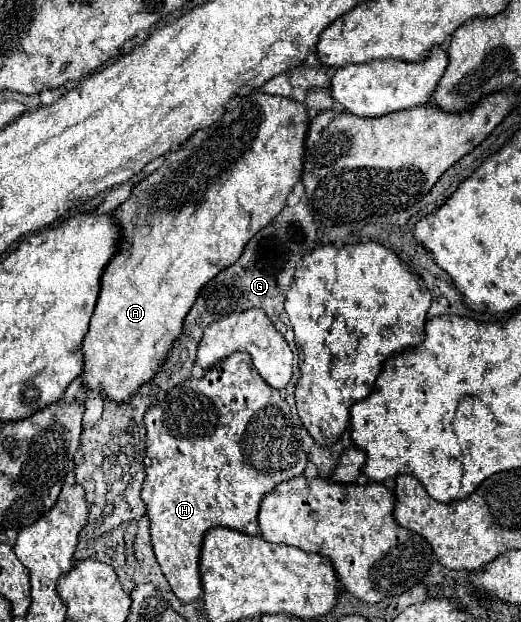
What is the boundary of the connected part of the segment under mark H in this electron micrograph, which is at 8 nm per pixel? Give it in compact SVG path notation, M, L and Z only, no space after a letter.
M234 353L230 357L226 357L224 361L218 363L218 367L210 369L204 373L202 379L188 379L182 385L174 387L174 391L160 401L156 407L152 407L146 415L144 415L144 425L146 425L146 457L144 457L144 467L146 467L146 481L144 481L144 489L142 489L142 499L146 503L148 509L148 519L150 519L150 533L152 533L152 547L156 553L156 559L160 563L162 573L166 575L174 595L184 601L184 603L192 603L198 601L202 597L202 579L200 579L200 549L202 549L202 541L204 535L208 533L208 529L212 527L230 527L236 531L242 531L246 535L258 535L260 527L258 527L258 507L260 501L264 499L264 495L268 495L278 483L284 483L288 479L294 479L298 475L302 475L304 467L306 467L306 451L302 447L302 423L300 417L296 415L296 411L290 409L290 405L286 403L286 399L280 395L280 391L276 391L274 387L270 387L254 369L250 355L246 353Z

